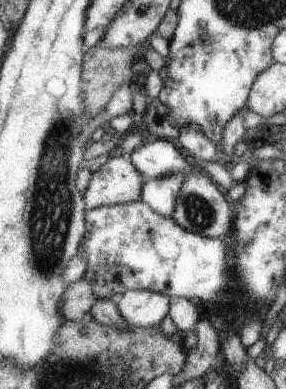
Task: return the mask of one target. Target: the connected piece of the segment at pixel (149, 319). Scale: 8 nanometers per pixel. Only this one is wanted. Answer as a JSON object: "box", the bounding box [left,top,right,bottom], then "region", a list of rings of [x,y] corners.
{"box":[116,289,171,328],"region":[[[147,289],[129,290],[116,302],[121,315],[137,328],[151,328],[160,325],[170,316],[171,301],[169,295]]]}

